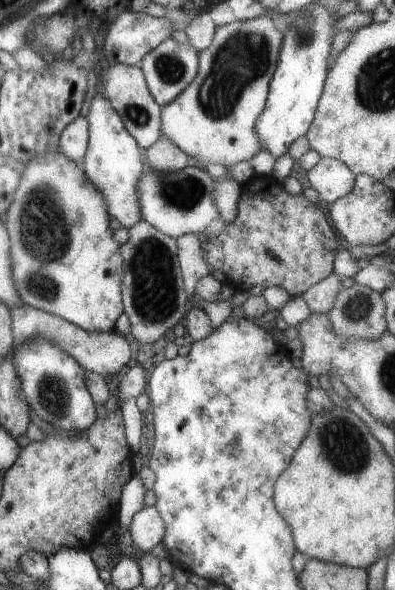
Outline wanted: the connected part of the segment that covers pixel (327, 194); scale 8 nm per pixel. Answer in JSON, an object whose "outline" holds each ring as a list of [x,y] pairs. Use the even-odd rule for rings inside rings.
{"outline":[[[320,157],[306,175],[310,187],[317,191],[318,199],[325,203],[345,195],[352,188],[355,177],[344,163],[325,157]]]}

